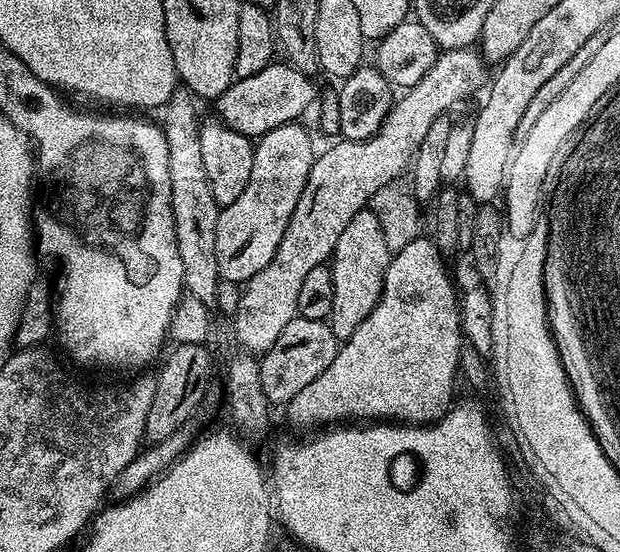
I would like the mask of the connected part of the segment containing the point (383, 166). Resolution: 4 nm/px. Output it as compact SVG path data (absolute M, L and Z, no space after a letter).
M478 48L440 52L422 79L394 102L380 129L371 138L364 141L339 139L332 149L324 153L322 150L316 156L305 191L301 191L301 199L297 199L297 207L293 207L293 219L289 219L281 247L277 247L277 255L269 259L269 267L257 271L257 275L242 286L239 306L233 315L240 350L262 355L277 343L277 335L299 316L297 295L305 275L309 275L313 267L332 260L341 231L345 231L349 219L353 219L357 211L368 208L378 189L398 182L410 170L415 152L421 147L429 127L447 115L458 101L473 96L483 84L483 88L488 84L487 68L488 62Z

